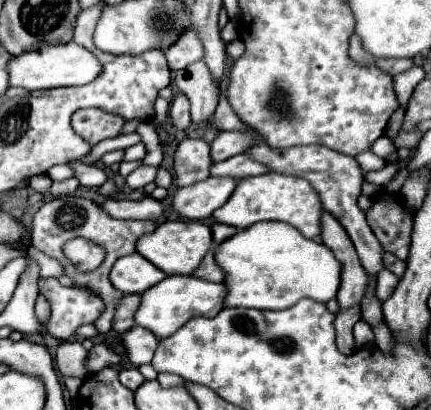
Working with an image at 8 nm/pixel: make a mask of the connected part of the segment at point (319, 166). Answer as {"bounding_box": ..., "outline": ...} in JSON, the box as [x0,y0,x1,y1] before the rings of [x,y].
{"bounding_box":[249,144,383,272],"outline":[[[259,144],[257,148],[251,148],[249,154],[267,164],[271,170],[285,174],[285,176],[297,176],[307,180],[319,194],[323,208],[333,214],[337,218],[337,222],[345,228],[345,232],[349,234],[349,238],[355,244],[355,250],[361,258],[361,264],[367,272],[379,272],[383,268],[381,264],[381,254],[383,248],[379,244],[379,240],[375,238],[375,234],[371,232],[365,212],[357,206],[357,198],[361,194],[361,186],[363,186],[363,170],[359,166],[359,162],[343,152],[331,150],[327,146],[291,146],[291,148],[271,148],[267,144]]]}

